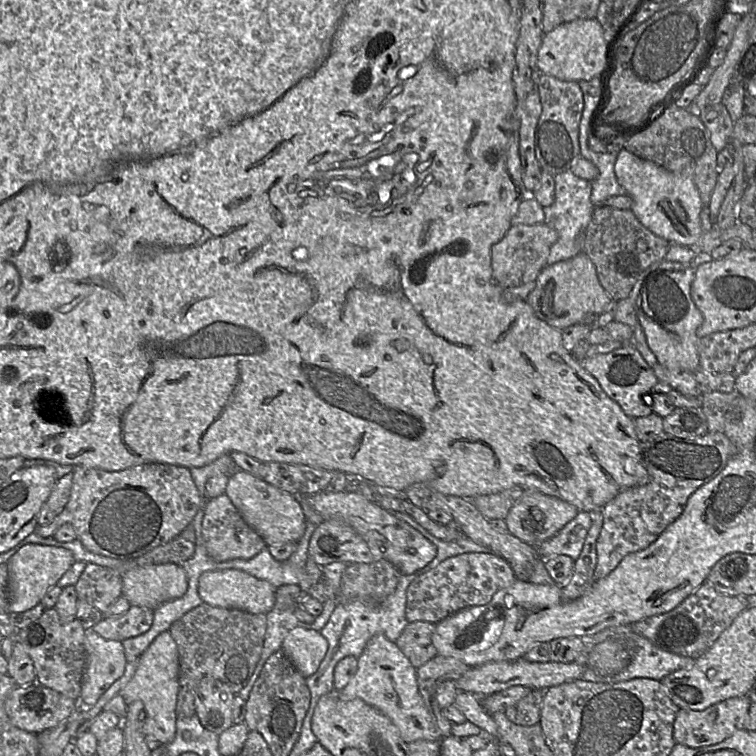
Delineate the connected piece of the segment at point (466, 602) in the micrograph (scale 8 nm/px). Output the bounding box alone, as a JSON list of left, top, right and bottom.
[406,552,515,624]

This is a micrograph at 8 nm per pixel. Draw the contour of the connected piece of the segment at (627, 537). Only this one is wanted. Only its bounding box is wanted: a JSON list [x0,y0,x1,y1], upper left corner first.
[596,432,737,580]

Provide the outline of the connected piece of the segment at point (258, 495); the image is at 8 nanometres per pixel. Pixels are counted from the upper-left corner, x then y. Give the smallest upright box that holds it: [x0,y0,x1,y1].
[225,470,307,547]

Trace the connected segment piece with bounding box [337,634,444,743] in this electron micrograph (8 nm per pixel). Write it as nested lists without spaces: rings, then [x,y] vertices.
[[[376,634],[367,642],[357,660],[356,673],[347,685],[337,692],[341,700],[359,698],[378,709],[394,723],[406,743],[444,738],[419,693],[416,668],[412,666],[396,643],[388,640],[383,634]]]

